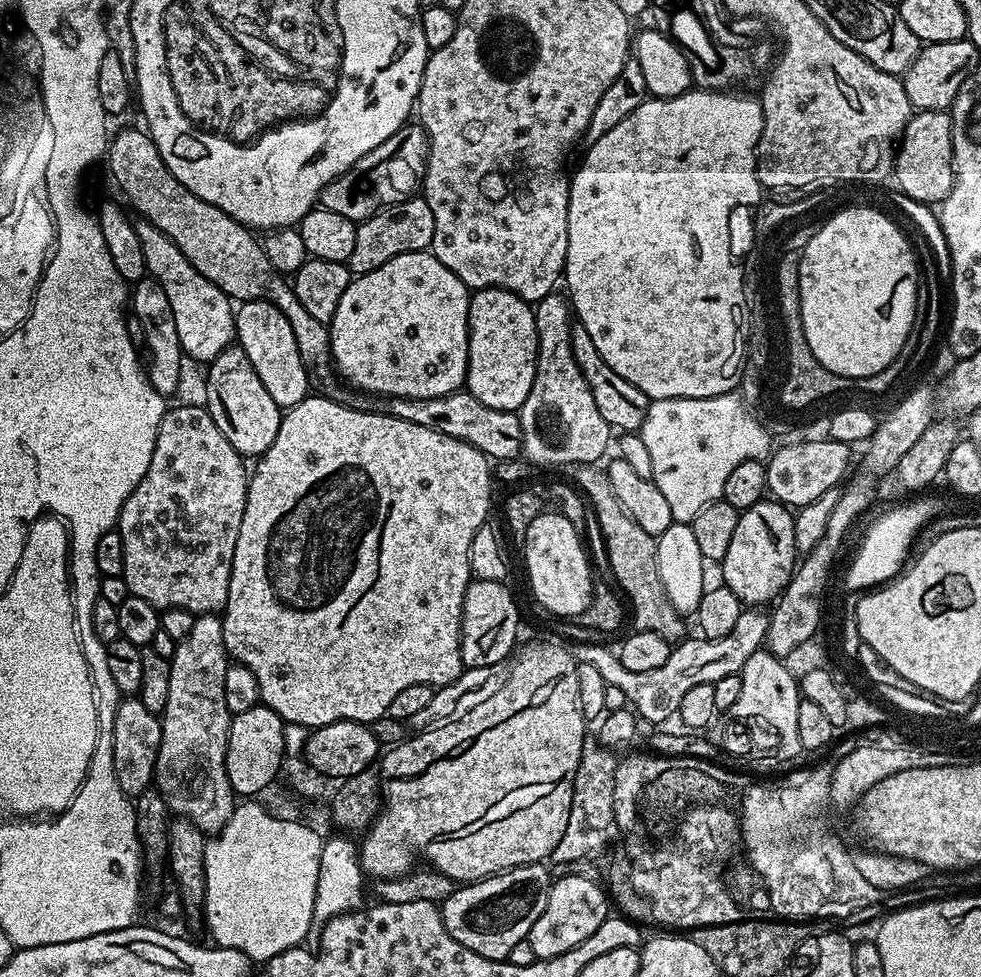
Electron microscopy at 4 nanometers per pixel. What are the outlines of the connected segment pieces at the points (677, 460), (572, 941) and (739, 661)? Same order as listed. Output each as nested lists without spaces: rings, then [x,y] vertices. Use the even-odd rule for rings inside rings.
[[[732,392],[714,398],[653,400],[649,403],[638,435],[642,442],[646,442],[646,451],[650,454],[651,480],[666,497],[675,523],[691,524],[692,519],[706,506],[721,499],[726,477],[734,470],[734,466],[747,460],[767,461],[774,448],[773,438],[747,406]]]
[[[564,876],[553,879],[550,898],[546,898],[546,910],[538,917],[538,922],[530,930],[527,940],[538,960],[558,958],[558,954],[566,954],[566,950],[578,946],[578,942],[586,942],[598,926],[610,915],[610,900],[605,889],[600,888],[592,880],[584,876]]]
[[[748,606],[741,611],[734,630],[726,634],[726,638],[714,638],[705,640],[703,638],[685,638],[673,647],[670,658],[662,662],[654,670],[626,670],[622,666],[619,655],[600,644],[580,644],[574,648],[574,655],[577,664],[595,666],[598,674],[610,686],[618,686],[622,694],[626,694],[629,705],[634,709],[641,721],[649,720],[652,726],[660,726],[663,720],[668,720],[677,715],[678,709],[682,706],[682,697],[689,692],[693,686],[703,684],[716,684],[722,678],[737,675],[750,658],[750,654],[761,651],[768,639],[769,613],[756,606]]]

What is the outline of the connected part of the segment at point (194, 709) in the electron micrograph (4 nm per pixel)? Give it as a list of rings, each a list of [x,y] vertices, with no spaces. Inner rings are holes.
[[[209,614],[207,616],[198,616],[194,622],[194,626],[190,629],[190,634],[176,645],[176,652],[172,655],[170,661],[170,694],[166,697],[166,710],[162,713],[162,742],[164,751],[160,757],[160,783],[163,784],[164,792],[168,794],[168,799],[172,801],[172,805],[185,812],[186,819],[194,822],[199,826],[205,834],[215,834],[221,832],[224,823],[230,818],[232,811],[236,808],[238,797],[232,791],[230,786],[230,778],[226,774],[226,746],[228,745],[228,731],[232,725],[233,713],[229,712],[226,706],[226,670],[230,663],[230,657],[226,646],[224,645],[224,622],[219,615]]]

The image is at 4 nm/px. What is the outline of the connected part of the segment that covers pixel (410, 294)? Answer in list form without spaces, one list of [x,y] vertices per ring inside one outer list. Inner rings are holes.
[[[431,251],[400,254],[398,258],[390,258],[386,266],[378,266],[378,270],[370,270],[370,274],[352,276],[346,286],[346,294],[342,294],[342,302],[338,302],[338,310],[334,310],[334,318],[330,325],[332,334],[332,363],[339,375],[344,376],[356,388],[364,392],[377,392],[380,398],[409,396],[412,400],[426,400],[435,396],[446,396],[451,392],[461,391],[468,378],[468,301],[470,289]]]

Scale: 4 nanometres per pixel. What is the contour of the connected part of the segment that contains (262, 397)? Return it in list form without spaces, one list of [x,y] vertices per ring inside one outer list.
[[[239,346],[222,350],[222,354],[218,354],[218,358],[214,358],[208,364],[206,387],[207,410],[214,418],[214,426],[218,426],[222,434],[226,434],[226,442],[230,442],[230,446],[234,446],[236,452],[245,458],[259,458],[266,450],[270,450],[270,442],[274,442],[275,436],[278,435],[282,409],[276,405],[274,398],[270,398],[266,386],[262,386],[258,373],[254,371],[250,358],[246,358],[246,354]]]

